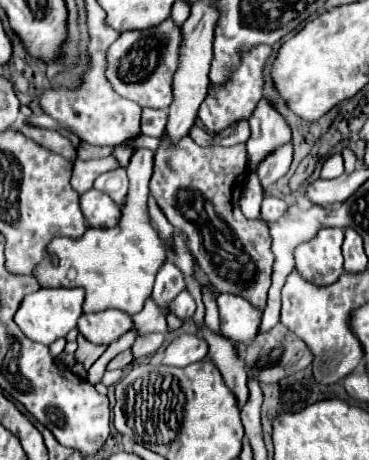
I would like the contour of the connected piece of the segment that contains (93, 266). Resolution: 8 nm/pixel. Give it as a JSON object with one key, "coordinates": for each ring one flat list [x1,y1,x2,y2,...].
{"coordinates":[[136,149,130,165,126,167,130,177,130,187,122,205,120,225,112,229,94,229,88,227,82,239,52,239,48,253,56,255,60,261,54,267,48,259,38,265,34,277,42,287,82,287,86,289,84,313,98,313,106,309,120,309,128,315,142,311,146,299,152,295,154,279,168,257,168,247,154,227,146,199,148,199,148,181,152,177,152,157,154,151]]}

